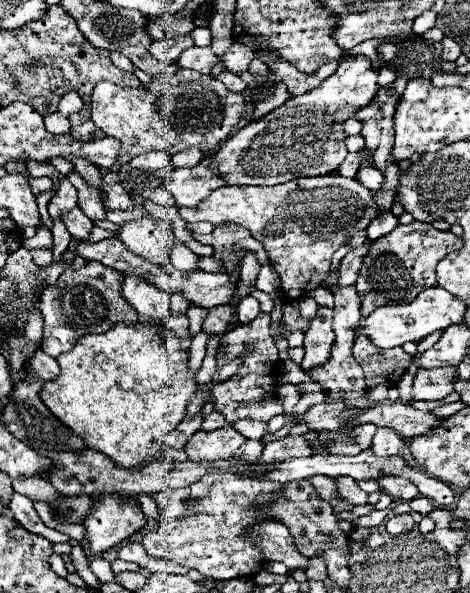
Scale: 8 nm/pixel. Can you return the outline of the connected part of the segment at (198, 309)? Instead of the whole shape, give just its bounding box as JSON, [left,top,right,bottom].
[188,304,206,336]

